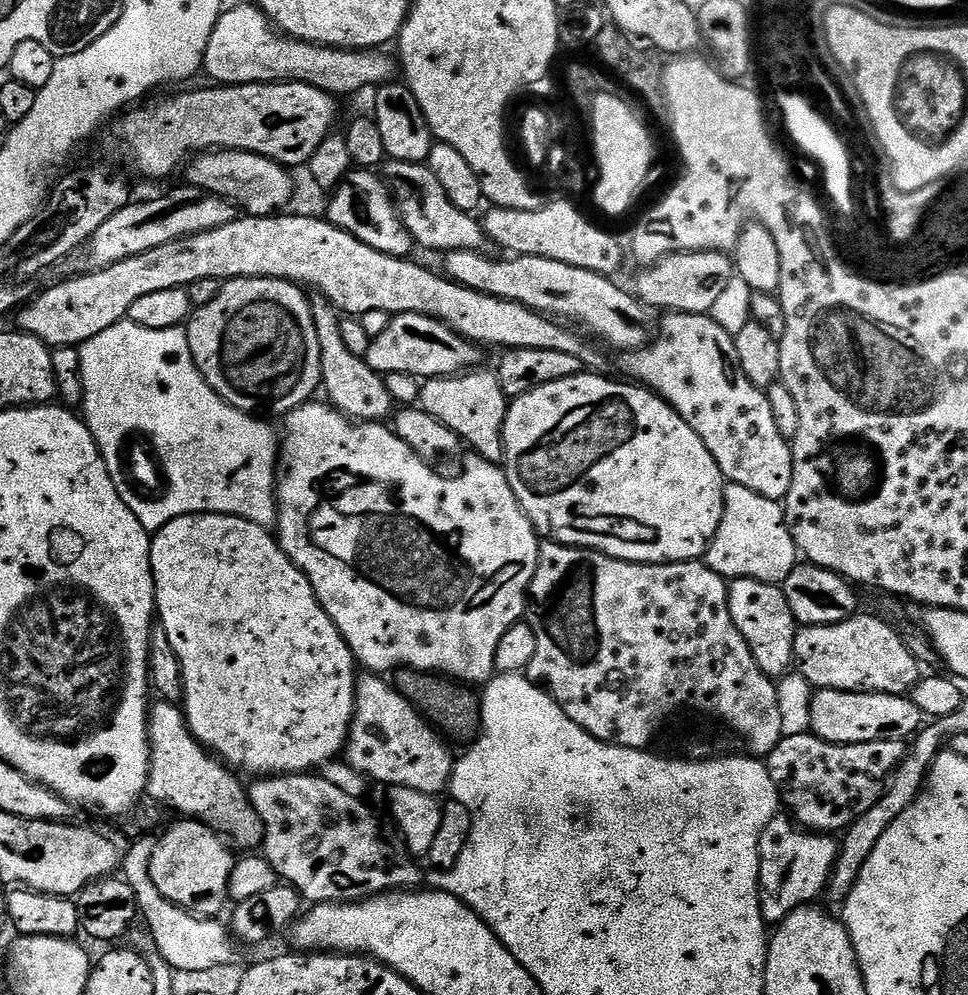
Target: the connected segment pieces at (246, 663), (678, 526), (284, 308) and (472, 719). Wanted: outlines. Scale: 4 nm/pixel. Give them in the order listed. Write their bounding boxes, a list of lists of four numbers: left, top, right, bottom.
[[152,512,358,778],[504,370,724,564],[186,276,322,414],[394,667,482,746]]

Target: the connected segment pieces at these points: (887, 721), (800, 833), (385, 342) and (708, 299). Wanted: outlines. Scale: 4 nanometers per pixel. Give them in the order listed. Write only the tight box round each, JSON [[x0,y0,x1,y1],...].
[[810,688,926,744],[760,814,839,926],[366,314,481,378],[634,252,734,314]]

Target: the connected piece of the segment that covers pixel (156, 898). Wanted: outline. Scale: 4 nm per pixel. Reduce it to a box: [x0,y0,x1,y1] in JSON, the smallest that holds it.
[122,866,238,973]

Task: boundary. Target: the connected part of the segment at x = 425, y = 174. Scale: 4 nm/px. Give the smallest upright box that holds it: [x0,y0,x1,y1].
[386,162,485,254]

